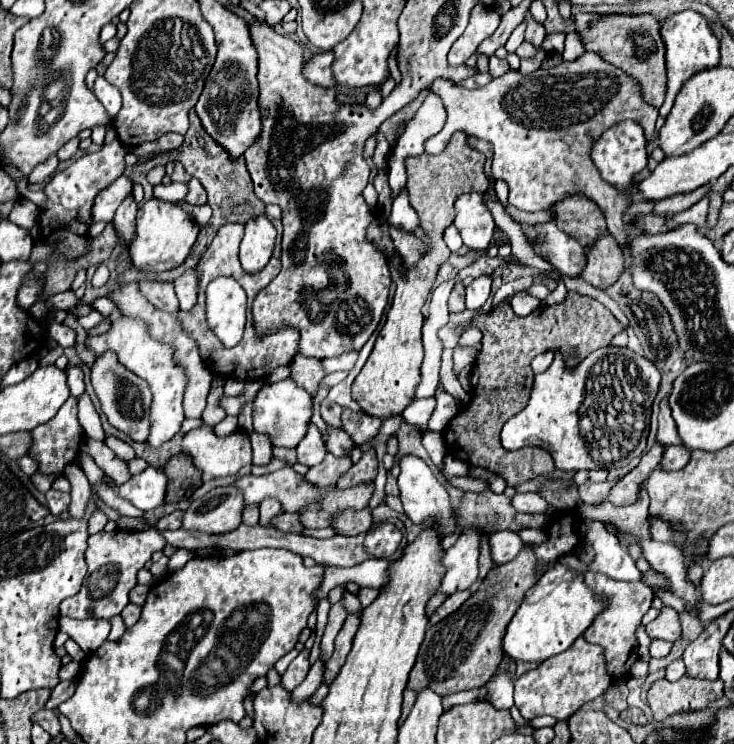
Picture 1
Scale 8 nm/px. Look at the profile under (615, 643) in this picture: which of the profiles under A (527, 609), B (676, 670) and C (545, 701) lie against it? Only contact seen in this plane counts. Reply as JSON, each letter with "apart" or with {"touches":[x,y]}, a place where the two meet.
{"A":{"touches":[596,598]},"B":"apart","C":{"touches":[603,655]}}

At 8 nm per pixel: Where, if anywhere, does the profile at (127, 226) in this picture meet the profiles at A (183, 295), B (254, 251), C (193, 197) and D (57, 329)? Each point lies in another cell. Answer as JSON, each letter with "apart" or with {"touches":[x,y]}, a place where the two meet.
{"A":"apart","B":"apart","C":"apart","D":"apart"}

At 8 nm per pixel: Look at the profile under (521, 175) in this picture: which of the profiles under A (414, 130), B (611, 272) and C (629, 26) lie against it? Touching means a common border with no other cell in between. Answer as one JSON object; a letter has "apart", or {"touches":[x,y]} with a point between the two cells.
{"A":{"touches":[445,120]},"B":{"touches":[615,240]},"C":{"touches":[627,73]}}

